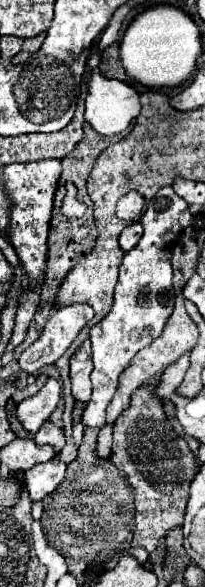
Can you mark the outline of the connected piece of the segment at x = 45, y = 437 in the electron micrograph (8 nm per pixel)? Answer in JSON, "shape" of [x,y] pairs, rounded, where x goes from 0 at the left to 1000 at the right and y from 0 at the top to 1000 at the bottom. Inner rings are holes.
{"shape":[[[224,716],[205,726],[195,726],[195,733],[166,739],[166,753],[185,756],[185,760],[205,760],[205,756],[244,756],[263,767],[273,767],[273,773],[312,763],[312,736],[283,729],[283,726],[263,726],[244,716]]]}

